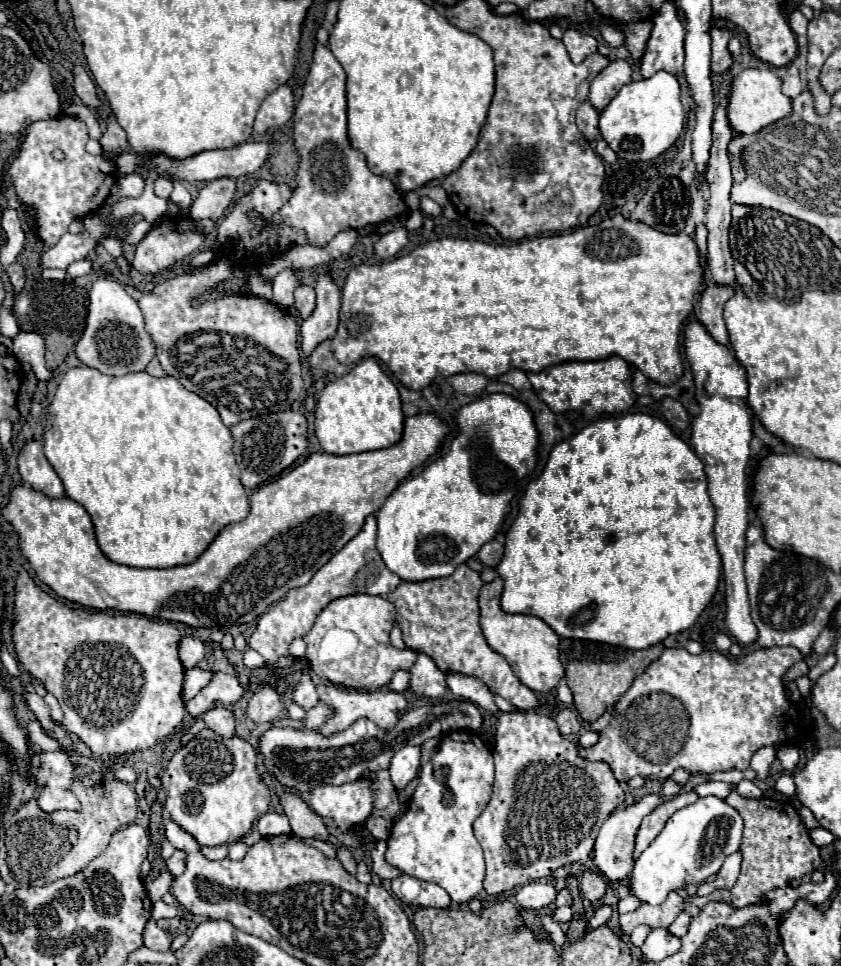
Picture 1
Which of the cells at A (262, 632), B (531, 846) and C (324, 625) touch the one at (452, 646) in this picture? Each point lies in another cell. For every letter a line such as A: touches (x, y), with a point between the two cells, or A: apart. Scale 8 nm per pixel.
A: touches (394, 589)
B: touches (527, 709)
C: touches (394, 608)

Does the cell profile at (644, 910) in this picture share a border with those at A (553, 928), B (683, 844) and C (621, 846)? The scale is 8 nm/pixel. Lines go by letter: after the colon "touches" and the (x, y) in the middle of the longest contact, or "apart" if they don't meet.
A: apart
B: touches (660, 903)
C: apart

